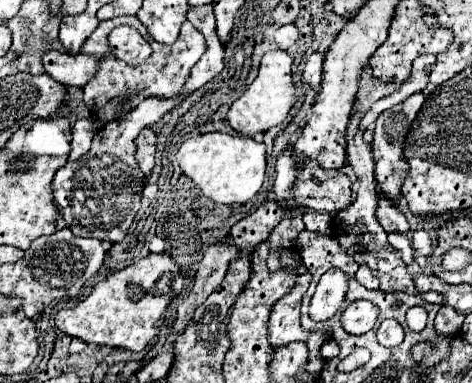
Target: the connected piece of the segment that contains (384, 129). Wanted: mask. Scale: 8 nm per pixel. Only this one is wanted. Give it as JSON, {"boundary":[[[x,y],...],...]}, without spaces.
{"boundary":[[[416,92],[414,96],[410,96],[408,100],[396,104],[394,108],[386,110],[380,114],[380,118],[376,120],[376,128],[374,128],[374,142],[372,142],[372,152],[374,152],[374,160],[376,160],[376,182],[378,182],[378,190],[392,200],[394,204],[400,198],[400,186],[402,180],[406,178],[408,172],[408,164],[402,156],[402,148],[404,148],[404,138],[410,130],[410,122],[414,122],[418,110],[422,108],[426,96],[422,92]]]}

